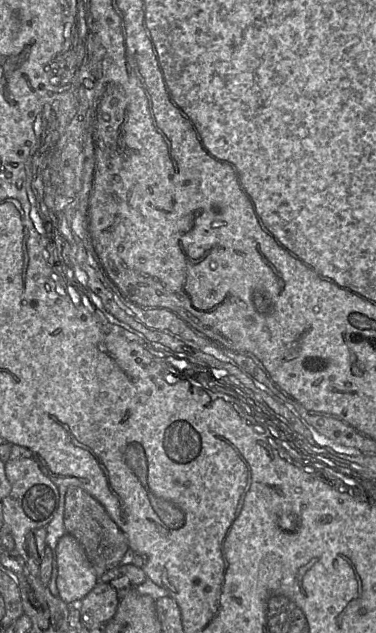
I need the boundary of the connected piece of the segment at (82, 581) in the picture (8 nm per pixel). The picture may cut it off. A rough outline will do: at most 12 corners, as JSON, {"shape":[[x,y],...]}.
{"shape":[[82,545],[56,546],[59,597],[77,605],[98,583]]}

